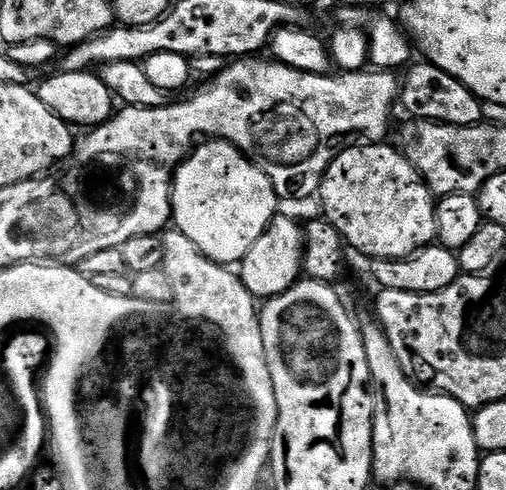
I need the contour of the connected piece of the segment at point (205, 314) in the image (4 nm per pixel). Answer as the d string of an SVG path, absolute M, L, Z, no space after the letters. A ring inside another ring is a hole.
M170 228L161 235L161 239L164 244L162 269L172 280L173 305L182 317L208 322L217 328L241 377L242 385L246 388L248 406L252 411L252 432L274 434L278 419L276 392L272 388L272 372L268 372L268 360L264 356L264 336L260 336L258 323L260 310L254 295L248 292L241 277L235 271L234 274L230 271L233 269L204 257L200 248L196 248L196 244L192 244L192 240L184 236L184 232ZM190 277L194 277L191 282L186 279Z

